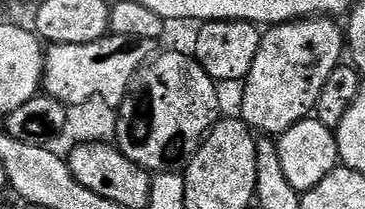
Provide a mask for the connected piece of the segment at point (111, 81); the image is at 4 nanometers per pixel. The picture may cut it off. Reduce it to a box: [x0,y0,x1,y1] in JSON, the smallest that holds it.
[44,33,158,109]

